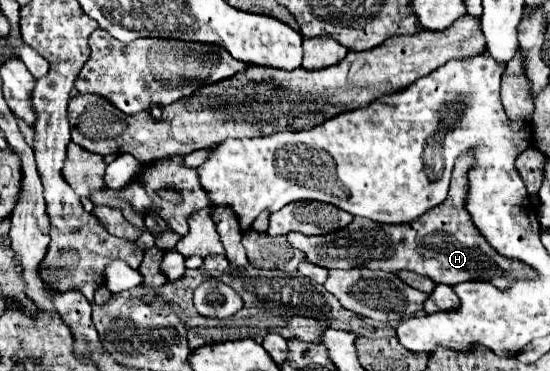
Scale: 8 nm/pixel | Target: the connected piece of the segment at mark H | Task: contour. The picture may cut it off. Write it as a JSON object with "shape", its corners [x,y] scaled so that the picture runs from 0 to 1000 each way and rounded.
{"shape":[[[856,412],[838,418],[838,429],[827,445],[820,509],[809,547],[802,547],[802,558],[791,558],[787,569],[776,569],[773,580],[765,580],[747,601],[696,606],[664,585],[645,585],[627,617],[609,628],[576,633],[576,639],[551,633],[551,628],[525,628],[522,644],[529,666],[551,677],[562,709],[591,725],[667,720],[667,725],[696,725],[711,736],[740,725],[805,768],[875,752],[896,763],[900,774],[918,779],[933,763],[933,752],[969,741],[969,730],[962,730],[962,720],[955,720],[951,709],[933,709],[933,698],[918,698],[896,682],[893,666],[882,655],[882,644],[875,644],[871,623],[860,617],[853,574],[842,558],[845,515],[849,515],[849,461],[856,439],[860,439]]]}

